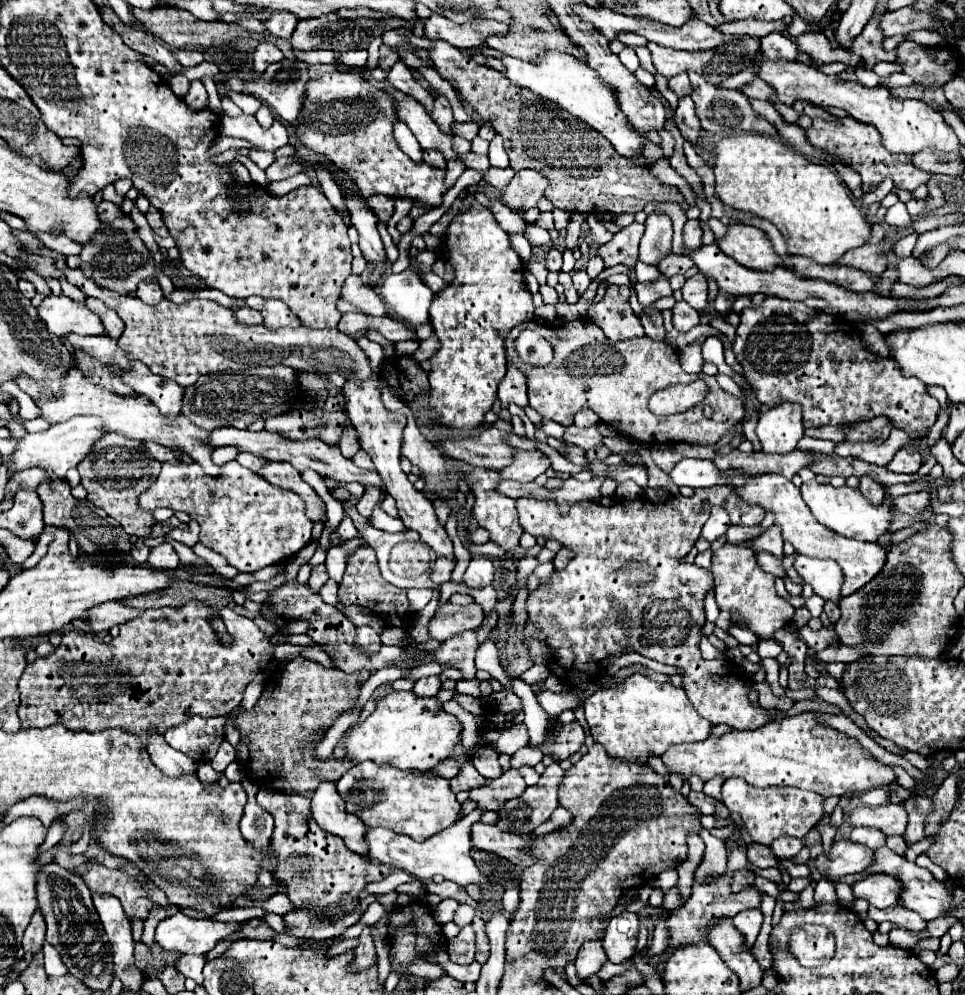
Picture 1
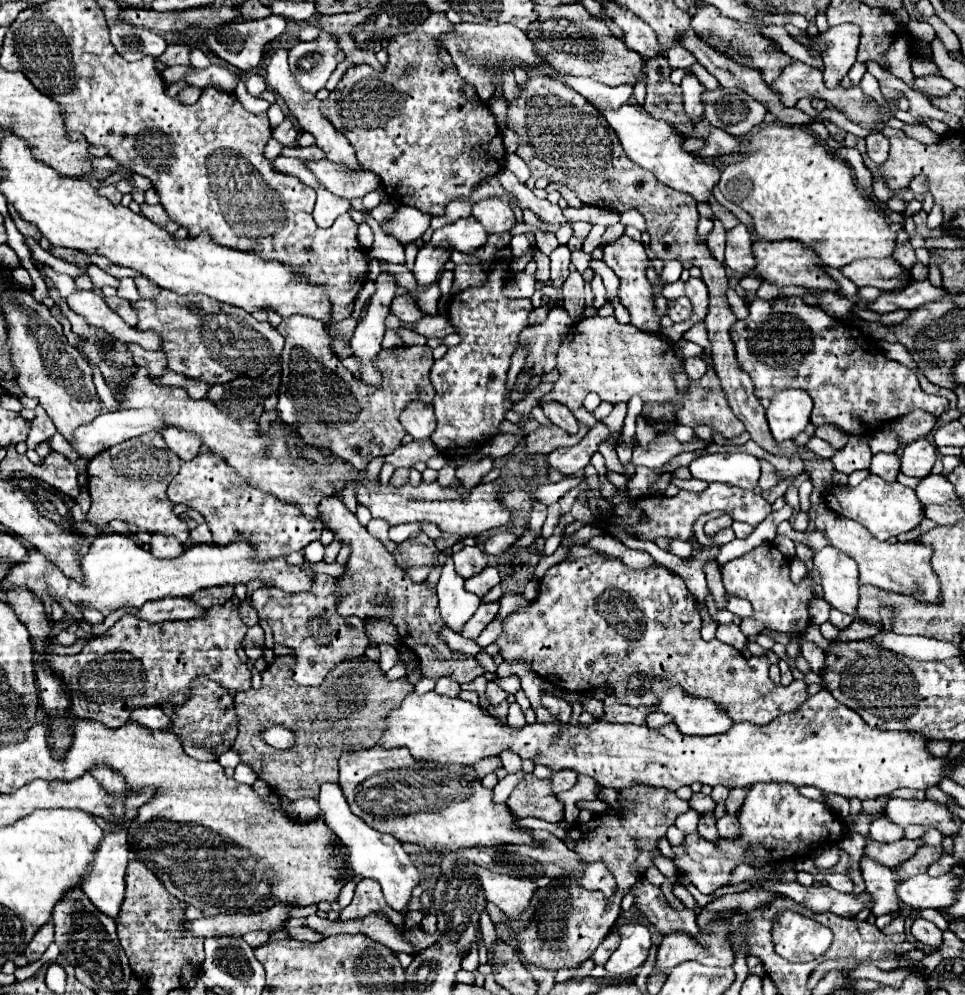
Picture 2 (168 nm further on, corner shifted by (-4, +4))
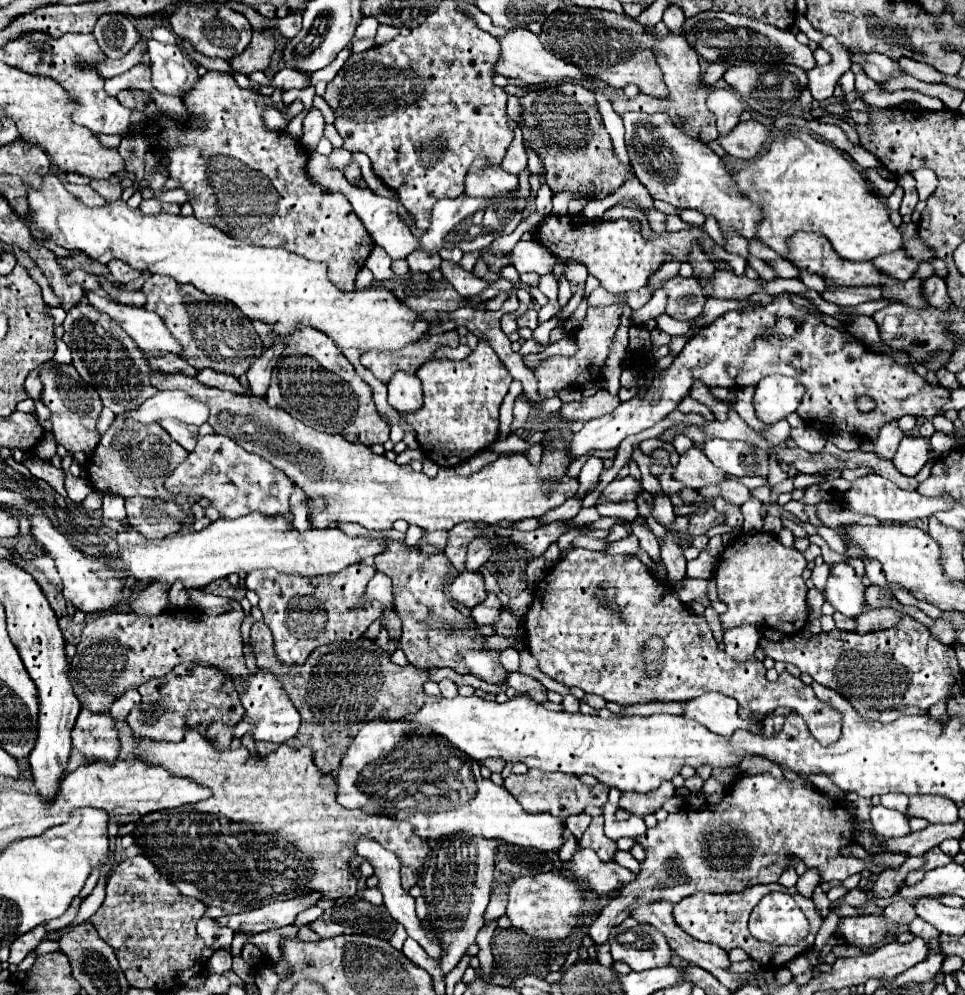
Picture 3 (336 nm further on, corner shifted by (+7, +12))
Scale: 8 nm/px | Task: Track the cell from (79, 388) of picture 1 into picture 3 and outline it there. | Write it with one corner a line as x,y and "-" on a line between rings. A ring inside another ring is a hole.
153,372
151,380
159,390
185,390
195,400
205,400
211,410
209,424
217,434
229,436
247,452
255,452
269,460
275,468
283,470
307,498
323,498
327,508
311,514
317,528
329,528
333,522
353,522
367,530
389,530
399,518
427,532
451,530
455,524
469,520
487,524
499,524
501,520
521,522
561,506
567,498
575,496
579,488
578,478
567,474
571,456
563,436
549,438
543,444
543,456
537,466
521,452
499,456
493,464
467,478
455,474
453,468
441,468
435,478
427,478
423,472
413,472
411,466
399,466
385,456
373,454
367,446
357,446
341,436
317,432
303,422
293,420
285,410
271,408
265,398
209,388
197,378
183,374
167,376
-
551,482
559,484
551,489

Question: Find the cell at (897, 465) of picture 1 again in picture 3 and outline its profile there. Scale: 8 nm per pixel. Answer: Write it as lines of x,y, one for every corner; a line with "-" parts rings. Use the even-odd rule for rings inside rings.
905,436
893,456
895,468
905,476
915,476
927,462
927,440
919,436

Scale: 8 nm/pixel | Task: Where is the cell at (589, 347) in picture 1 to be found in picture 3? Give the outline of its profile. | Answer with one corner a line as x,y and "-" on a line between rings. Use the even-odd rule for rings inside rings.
621,304
589,306
583,324
575,330
577,354
571,358
565,358
565,356
541,358
539,366
533,370
533,374
539,382
539,386
537,386
539,394
543,398
553,398
553,396
557,396
559,390
563,390
567,386
583,386
583,384
587,384
587,380
601,378
601,370
609,356
609,346
611,346
611,340
615,338
615,330
619,328
619,320
621,320

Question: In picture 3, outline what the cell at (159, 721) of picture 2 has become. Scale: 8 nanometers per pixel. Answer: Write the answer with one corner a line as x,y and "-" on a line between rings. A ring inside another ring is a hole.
131,688
129,692
125,692
125,694
121,694
117,700
113,700
113,704
111,704
109,712
113,714
113,718
115,718
115,720
125,720
125,716
129,714
129,710
131,710
133,706
137,706
139,702
141,702
139,692

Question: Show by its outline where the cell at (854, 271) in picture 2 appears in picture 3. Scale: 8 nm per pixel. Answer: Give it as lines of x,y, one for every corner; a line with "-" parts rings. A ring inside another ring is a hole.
897,250
897,252
889,252
885,256
879,256
877,260
873,260
873,264
881,272
885,272
897,280
909,280
915,274
915,270
919,268
919,264
915,260
911,260
905,250

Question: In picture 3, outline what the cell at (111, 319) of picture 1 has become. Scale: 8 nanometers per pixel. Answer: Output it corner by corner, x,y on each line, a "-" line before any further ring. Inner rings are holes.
109,282
101,284
101,288
105,288
109,292
109,296
113,300
117,300
119,304
129,304
129,306
143,306
145,304
145,294
141,290
121,290

